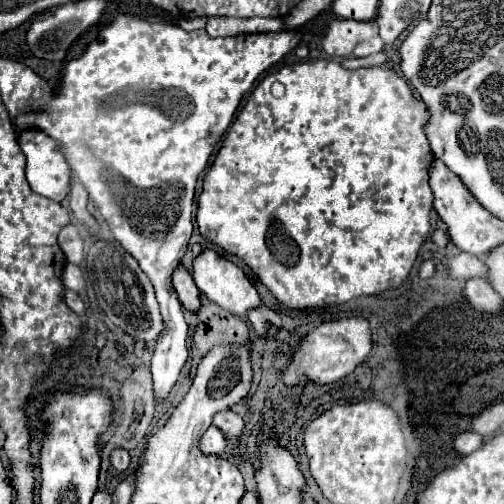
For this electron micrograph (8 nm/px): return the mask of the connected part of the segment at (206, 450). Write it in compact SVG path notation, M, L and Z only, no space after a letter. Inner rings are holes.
M215 426L209 428L209 432L205 432L199 440L199 448L203 450L203 454L223 454L227 448L227 436L223 436L223 432Z

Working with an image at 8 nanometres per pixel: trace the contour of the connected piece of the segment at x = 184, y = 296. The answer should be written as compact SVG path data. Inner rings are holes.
M179 264L179 268L173 272L173 286L185 308L195 312L201 306L199 304L199 288L183 264Z

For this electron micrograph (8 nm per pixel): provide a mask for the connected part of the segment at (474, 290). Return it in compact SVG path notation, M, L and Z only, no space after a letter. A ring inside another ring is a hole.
M471 278L461 294L479 312L499 312L503 308L503 298L483 278Z

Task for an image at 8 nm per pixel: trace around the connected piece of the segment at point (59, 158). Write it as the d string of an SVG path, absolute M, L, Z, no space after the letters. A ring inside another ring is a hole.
M39 130L19 134L19 146L27 156L27 182L33 192L63 202L69 194L71 168L63 154L57 152L55 140Z

